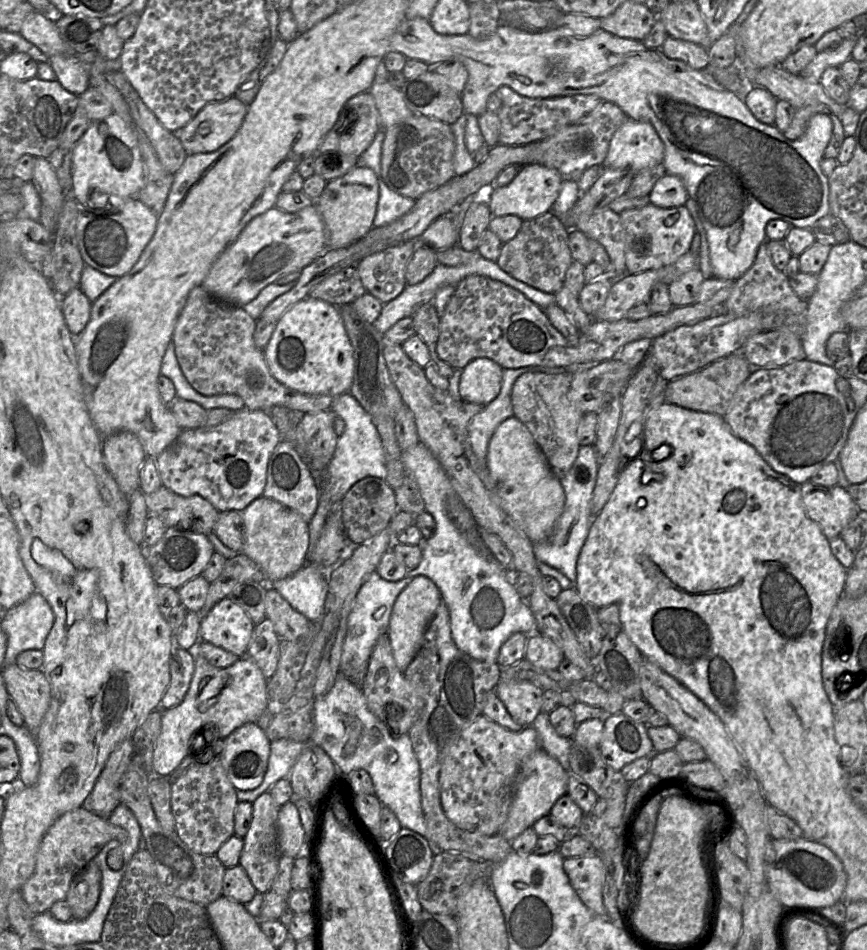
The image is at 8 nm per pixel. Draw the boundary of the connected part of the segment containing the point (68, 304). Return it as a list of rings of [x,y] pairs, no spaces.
[[[77,287],[60,297],[60,303],[69,331],[72,335],[79,336],[90,319],[91,301]]]

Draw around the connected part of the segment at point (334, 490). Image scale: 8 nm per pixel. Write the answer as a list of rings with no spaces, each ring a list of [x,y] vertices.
[[[350,392],[343,393],[333,399],[330,410],[343,421],[338,420],[340,435],[333,457],[326,468],[325,476],[328,481],[327,492],[330,491],[333,502],[340,503],[347,491],[357,481],[367,476],[386,480],[387,468],[384,448],[374,420],[356,398]]]

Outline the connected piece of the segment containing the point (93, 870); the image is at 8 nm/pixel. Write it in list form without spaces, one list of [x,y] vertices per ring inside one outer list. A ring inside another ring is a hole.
[[[89,862],[71,881],[66,902],[72,919],[83,920],[93,911],[100,895],[101,871],[94,862]]]

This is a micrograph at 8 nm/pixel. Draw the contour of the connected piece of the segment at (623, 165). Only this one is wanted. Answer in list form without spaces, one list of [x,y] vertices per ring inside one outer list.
[[[628,118],[613,134],[602,169],[617,168],[636,174],[663,164],[664,143],[653,125]]]

